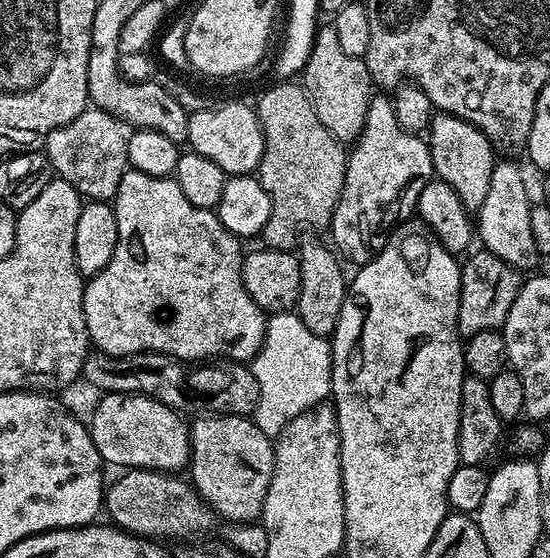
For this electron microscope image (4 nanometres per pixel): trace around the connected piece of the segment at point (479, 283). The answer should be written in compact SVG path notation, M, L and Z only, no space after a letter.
M485 248L476 250L465 259L467 262L461 263L458 332L463 339L476 336L476 332L488 332L501 328L506 323L508 311L512 309L512 304L524 281L523 275L508 264L504 264L500 256L488 252Z

